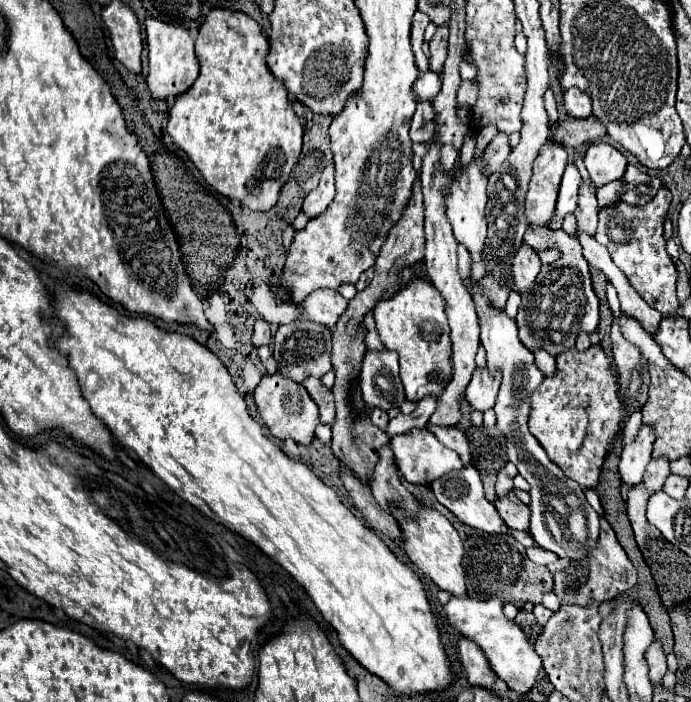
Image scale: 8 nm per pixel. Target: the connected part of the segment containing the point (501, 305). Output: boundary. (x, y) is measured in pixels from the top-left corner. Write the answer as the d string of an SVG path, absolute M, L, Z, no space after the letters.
M491 276L481 278L481 282L477 286L483 290L483 294L487 296L487 300L489 300L493 310L505 310L505 302L507 302L507 296L509 296L509 288L507 286L497 284Z

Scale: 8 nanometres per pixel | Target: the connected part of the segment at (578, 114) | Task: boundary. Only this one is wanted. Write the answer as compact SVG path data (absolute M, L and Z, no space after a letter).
M569 88L565 90L565 110L573 118L589 118L591 98L577 88Z

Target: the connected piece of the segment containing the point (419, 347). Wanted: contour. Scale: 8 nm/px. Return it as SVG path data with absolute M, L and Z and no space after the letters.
M413 278L409 284L399 286L399 290L393 292L393 298L381 300L373 314L379 340L387 350L399 354L401 382L407 400L421 400L427 394L437 396L453 376L449 326L441 294L433 288L433 284Z

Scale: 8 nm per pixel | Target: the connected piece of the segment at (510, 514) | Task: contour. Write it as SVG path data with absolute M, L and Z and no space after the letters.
M511 490L507 496L503 498L497 498L495 500L495 508L497 512L501 514L501 518L505 520L505 524L513 530L527 530L529 528L529 516L531 516L531 510L527 504L523 504L515 490Z

